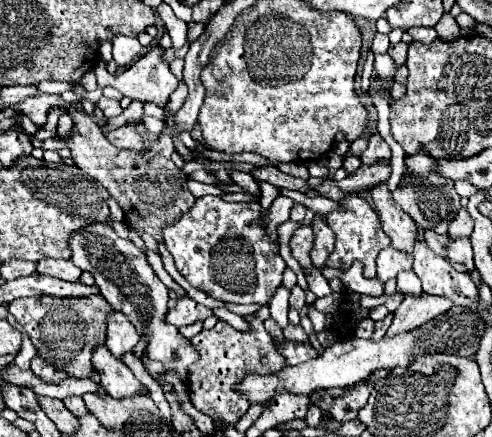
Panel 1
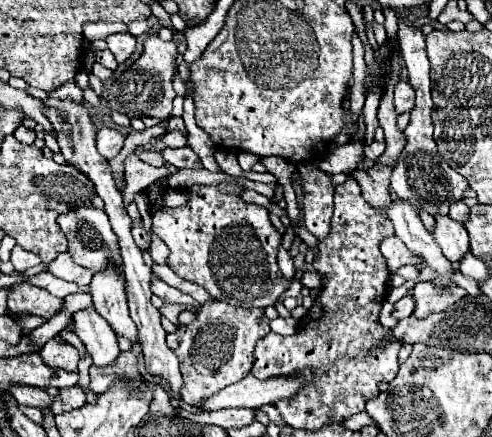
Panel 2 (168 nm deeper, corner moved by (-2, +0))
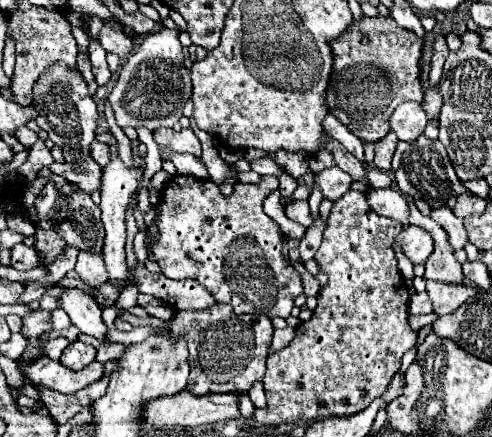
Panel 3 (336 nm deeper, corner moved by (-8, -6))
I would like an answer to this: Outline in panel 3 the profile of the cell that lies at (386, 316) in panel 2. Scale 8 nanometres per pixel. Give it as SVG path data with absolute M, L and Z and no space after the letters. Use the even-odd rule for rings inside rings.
M410 314L410 318L408 318L408 322L410 322L410 326L412 326L412 330L420 330L422 326L426 326L426 324L432 324L432 322L436 322L436 314L428 314L428 316L412 316Z

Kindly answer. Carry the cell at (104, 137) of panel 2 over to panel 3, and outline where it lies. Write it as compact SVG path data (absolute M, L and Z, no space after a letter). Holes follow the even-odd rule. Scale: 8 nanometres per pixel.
M92 142L92 158L100 164L100 166L106 166L108 160L110 160L110 152L108 152L108 146L102 144L102 142Z

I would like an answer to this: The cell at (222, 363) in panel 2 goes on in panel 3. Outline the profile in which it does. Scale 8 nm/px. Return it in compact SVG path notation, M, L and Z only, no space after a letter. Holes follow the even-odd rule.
M214 304L210 310L176 312L172 334L184 338L190 348L190 380L186 390L194 394L216 392L248 392L250 386L266 372L266 356L270 350L274 326L270 318L256 314L234 314L228 304Z

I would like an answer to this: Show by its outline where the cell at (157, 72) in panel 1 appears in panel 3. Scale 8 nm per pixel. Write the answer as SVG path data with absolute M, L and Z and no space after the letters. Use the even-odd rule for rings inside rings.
M158 28L148 34L136 52L130 54L126 64L120 70L120 78L114 90L108 96L108 102L114 108L116 122L120 128L148 128L156 130L160 126L172 128L182 118L182 108L190 100L192 82L188 68L184 66L184 52L178 40L180 30L174 28Z

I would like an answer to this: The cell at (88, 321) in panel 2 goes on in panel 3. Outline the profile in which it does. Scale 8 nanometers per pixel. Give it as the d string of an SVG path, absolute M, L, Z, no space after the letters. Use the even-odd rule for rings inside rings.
M66 288L60 296L60 306L66 310L72 324L80 328L80 332L90 334L106 344L106 324L102 320L102 310L92 296L80 288Z

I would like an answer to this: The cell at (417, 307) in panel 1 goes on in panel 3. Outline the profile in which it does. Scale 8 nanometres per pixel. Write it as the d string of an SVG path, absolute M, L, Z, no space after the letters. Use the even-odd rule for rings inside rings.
M428 280L426 292L434 304L434 312L442 316L454 312L460 304L464 304L470 296L474 296L476 288L472 284L446 284Z

